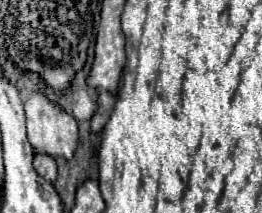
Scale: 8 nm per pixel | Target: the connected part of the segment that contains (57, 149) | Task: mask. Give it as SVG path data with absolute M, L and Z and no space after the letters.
M34 92L24 102L28 142L34 152L46 150L46 154L62 156L70 160L78 144L78 124L74 116L64 112L46 94Z

